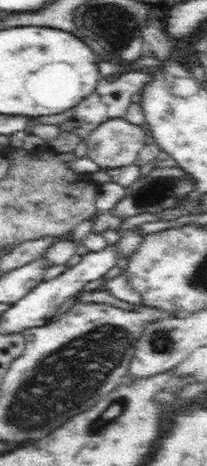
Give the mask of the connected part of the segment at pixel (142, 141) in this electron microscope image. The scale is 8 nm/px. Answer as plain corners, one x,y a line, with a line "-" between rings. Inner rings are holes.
114,118
101,123
84,141
86,157
102,169
118,169
132,165
151,139
145,126

